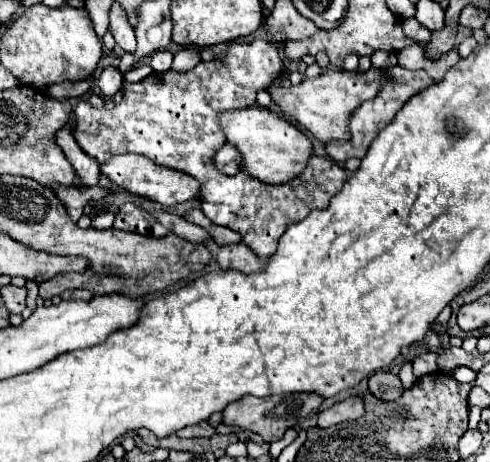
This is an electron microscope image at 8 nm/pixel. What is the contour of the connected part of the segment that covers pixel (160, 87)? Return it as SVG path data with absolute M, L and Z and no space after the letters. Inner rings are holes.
M254 38L252 42L234 42L224 58L212 62L200 62L188 72L176 72L176 70L168 70L162 74L152 72L144 80L124 86L126 90L124 100L116 104L112 110L94 108L88 100L80 100L76 104L76 110L72 112L74 116L72 132L78 146L88 156L98 158L98 162L104 162L114 154L144 154L156 164L194 176L202 184L200 202L208 202L202 204L202 212L214 224L222 224L232 230L238 230L242 234L242 242L248 244L260 258L270 258L276 252L278 240L284 234L286 226L302 220L304 214L308 214L314 208L326 208L330 198L336 196L342 184L346 182L346 172L340 164L316 154L308 160L308 166L300 176L296 176L292 182L276 184L276 186L268 186L256 178L250 178L244 172L238 172L234 178L228 178L214 168L212 164L214 152L224 144L224 134L218 126L216 114L222 110L244 109L256 104L258 90L268 88L272 80L276 80L282 74L284 74L284 54L280 52L280 46L276 42L264 38Z

